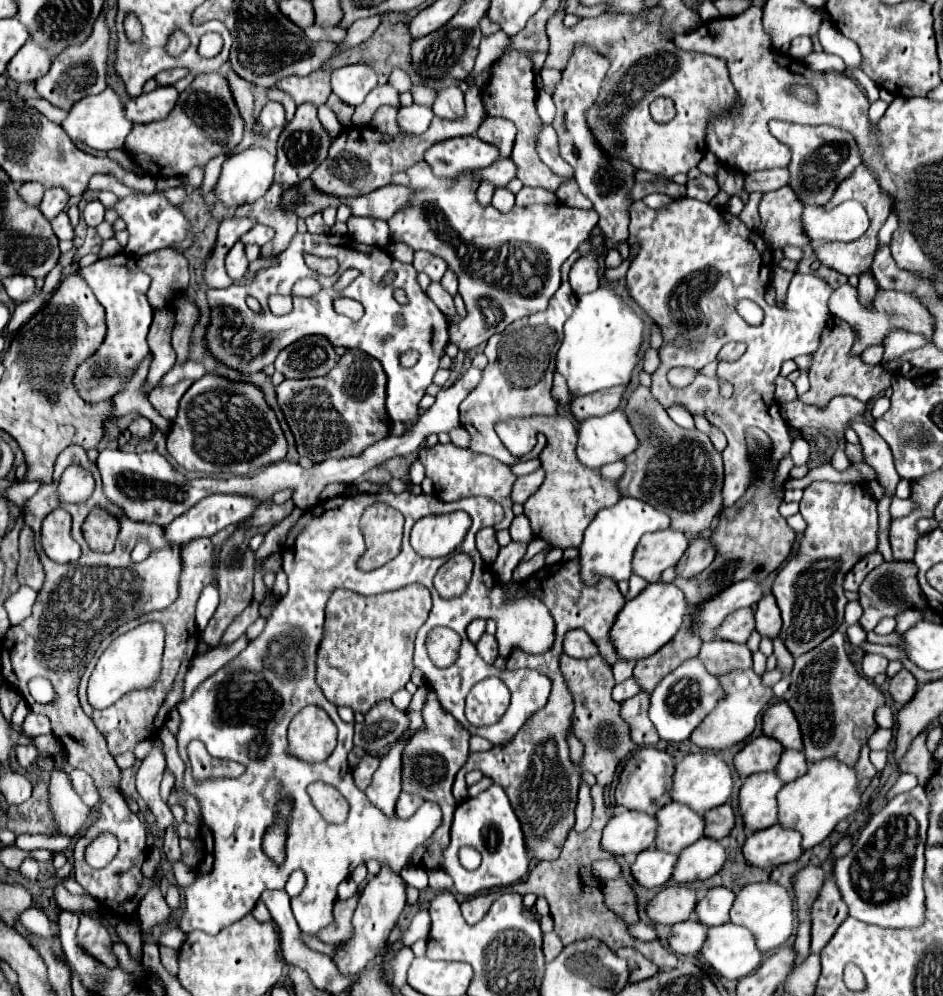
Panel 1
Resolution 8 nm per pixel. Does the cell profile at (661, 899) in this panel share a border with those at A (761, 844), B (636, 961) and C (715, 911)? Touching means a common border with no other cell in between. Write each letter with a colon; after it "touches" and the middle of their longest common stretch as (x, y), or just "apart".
A: apart
B: apart
C: touches (696, 905)

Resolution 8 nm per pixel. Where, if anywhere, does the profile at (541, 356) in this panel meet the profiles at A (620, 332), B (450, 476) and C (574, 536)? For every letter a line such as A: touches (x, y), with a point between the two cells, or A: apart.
A: touches (563, 333)
B: touches (491, 456)
C: touches (515, 417)

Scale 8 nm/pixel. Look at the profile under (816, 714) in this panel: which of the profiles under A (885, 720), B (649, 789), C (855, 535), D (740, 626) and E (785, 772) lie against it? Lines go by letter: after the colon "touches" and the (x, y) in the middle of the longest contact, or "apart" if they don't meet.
A: touches (875, 717)
B: apart
C: touches (820, 642)
D: apart
E: touches (805, 757)

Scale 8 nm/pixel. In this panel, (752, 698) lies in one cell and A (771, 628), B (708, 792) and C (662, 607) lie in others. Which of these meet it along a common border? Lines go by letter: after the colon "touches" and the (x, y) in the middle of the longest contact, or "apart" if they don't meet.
A: apart
B: touches (710, 750)
C: apart

